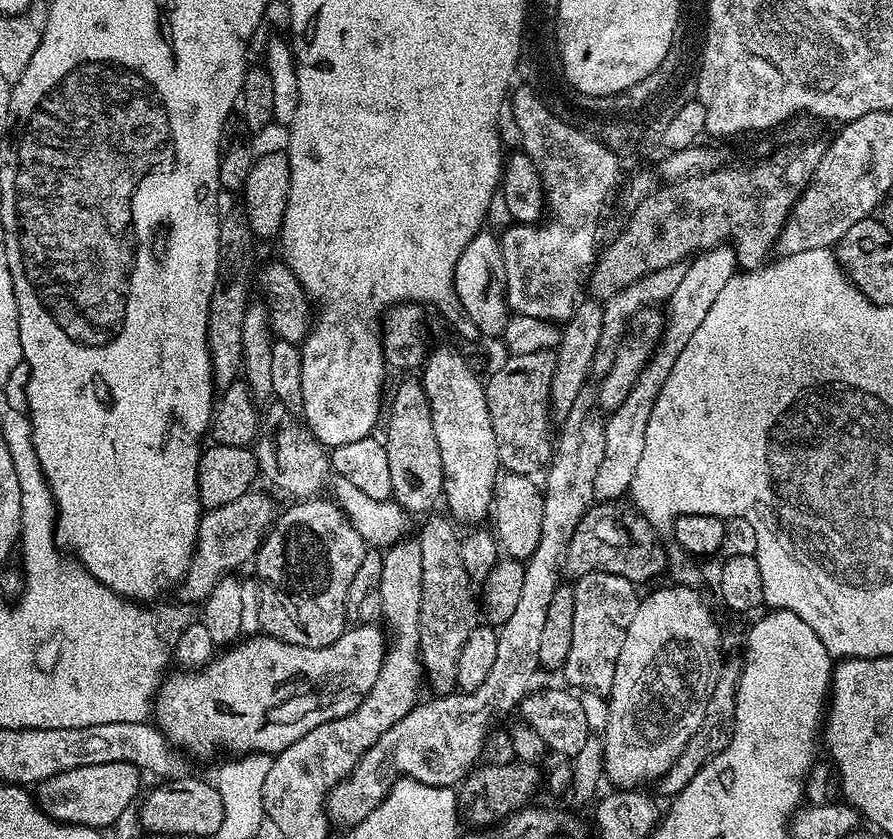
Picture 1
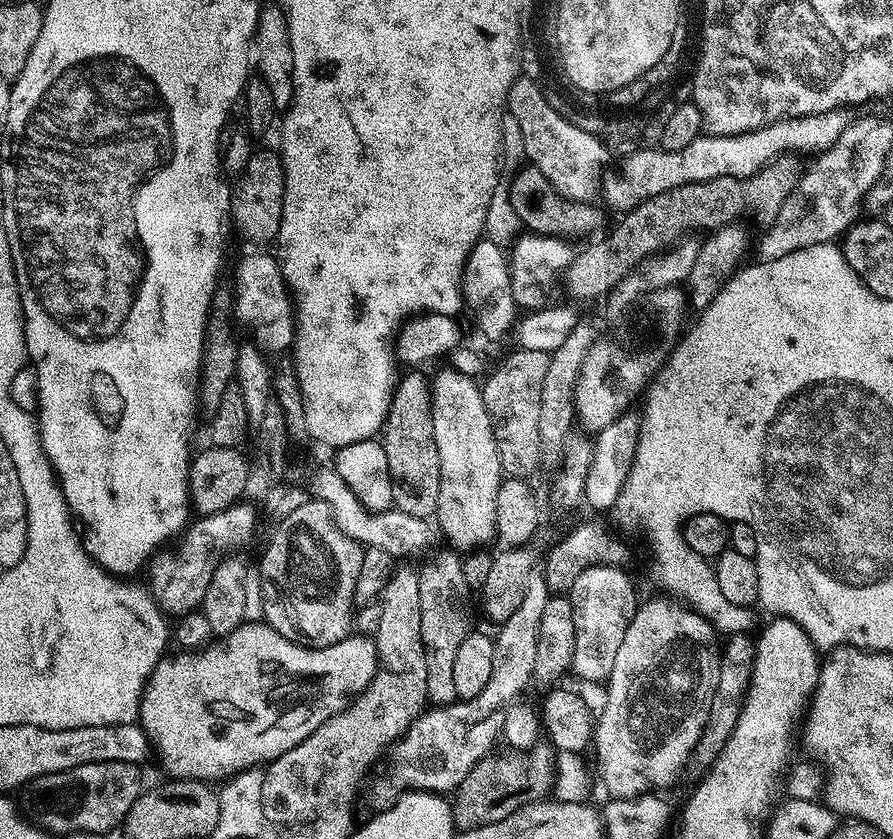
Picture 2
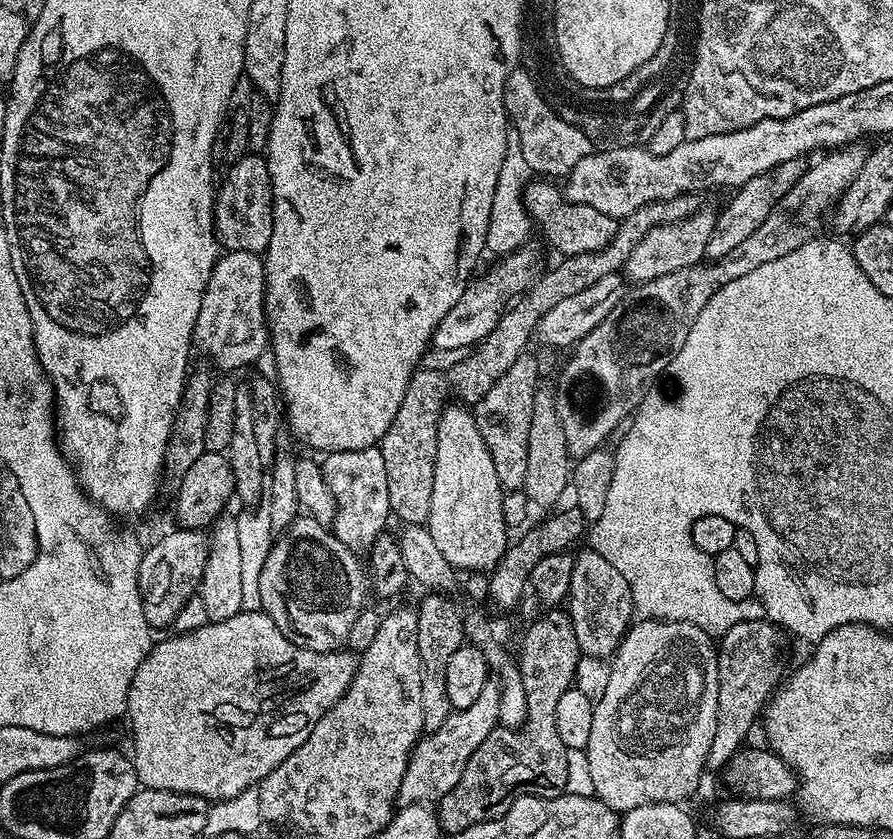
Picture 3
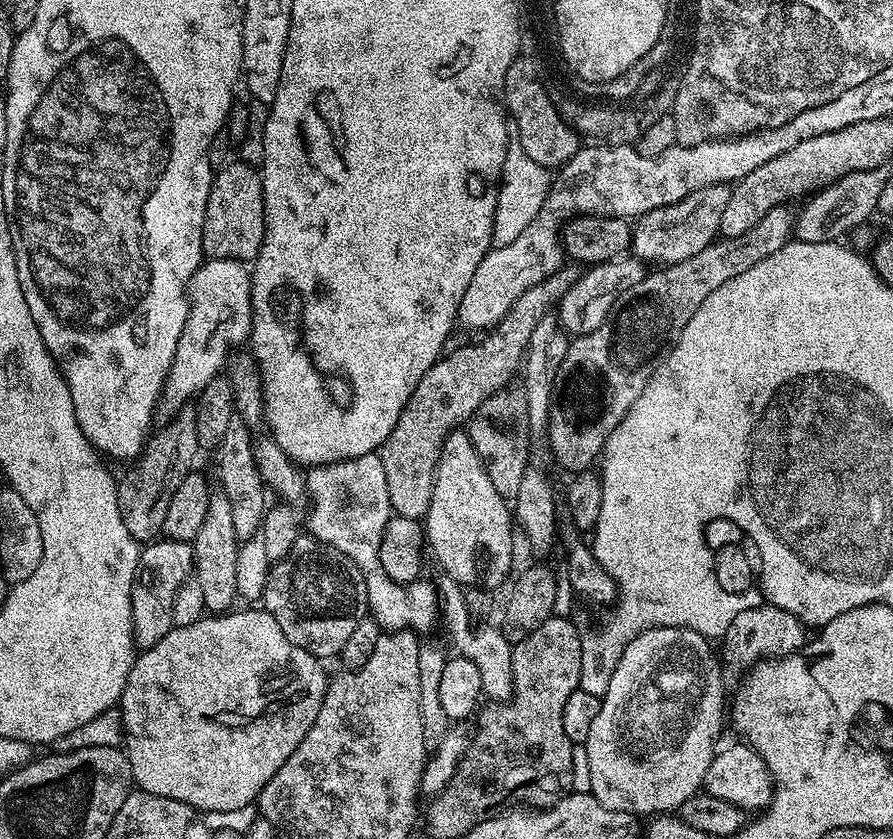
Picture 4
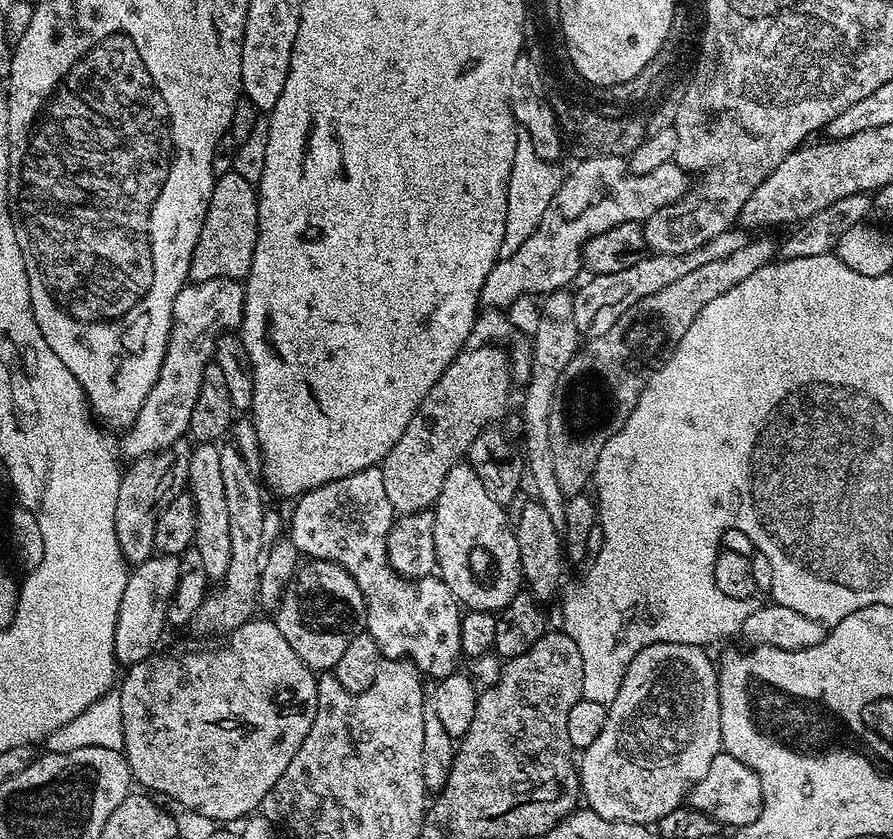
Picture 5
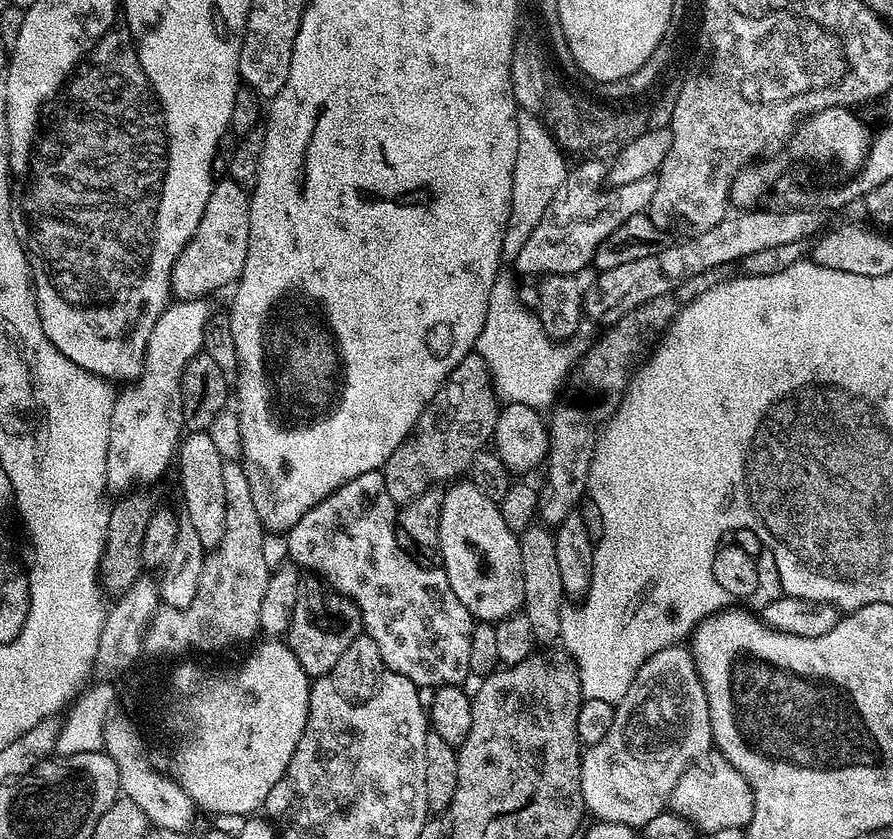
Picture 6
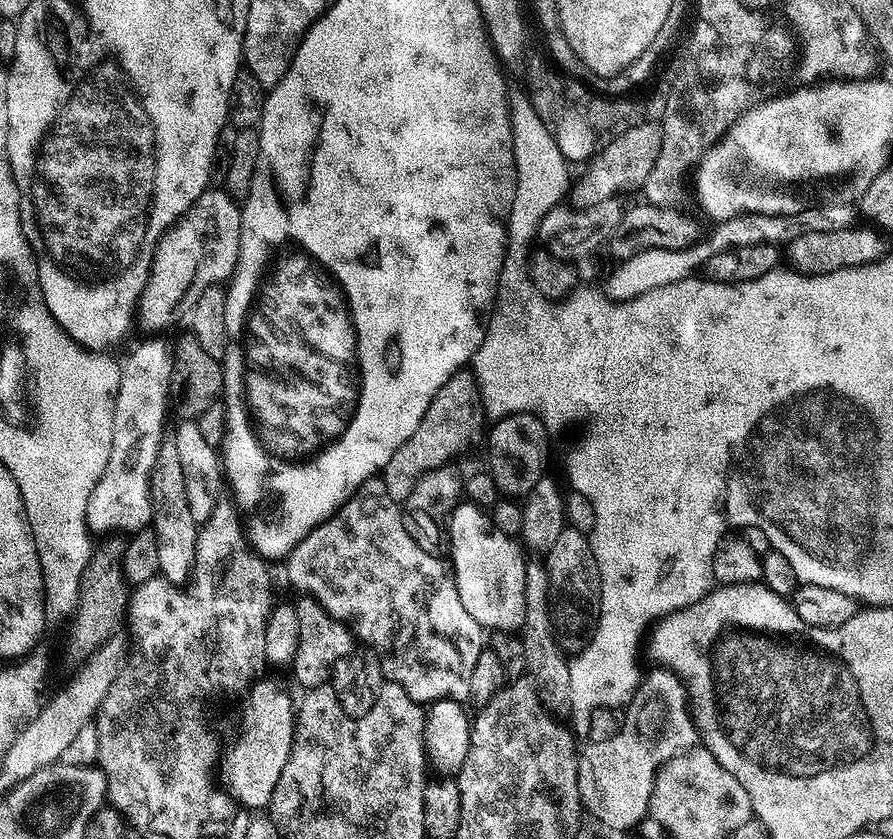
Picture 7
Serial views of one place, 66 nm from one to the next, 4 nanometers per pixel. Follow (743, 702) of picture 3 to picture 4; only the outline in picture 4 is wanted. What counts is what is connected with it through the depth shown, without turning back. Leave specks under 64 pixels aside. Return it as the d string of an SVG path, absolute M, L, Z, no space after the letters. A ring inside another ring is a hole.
M763 602L757 609L743 611L734 622L727 627L722 644L722 664L725 669L744 674L751 669L753 664L769 658L791 656L792 653L801 651L806 643L806 626L794 614L790 614L779 603Z

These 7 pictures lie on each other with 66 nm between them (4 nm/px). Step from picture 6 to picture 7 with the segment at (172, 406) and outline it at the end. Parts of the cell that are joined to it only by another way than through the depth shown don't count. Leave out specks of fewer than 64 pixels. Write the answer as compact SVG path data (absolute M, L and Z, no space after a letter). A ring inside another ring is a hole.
M144 340L136 349L132 352L132 357L128 361L123 361L122 371L120 374L120 389L116 395L116 401L114 402L114 430L112 431L112 437L110 438L110 458L108 459L108 469L102 474L102 478L98 482L98 486L94 486L94 494L90 494L90 502L88 503L88 527L93 533L99 534L99 532L108 532L104 534L116 534L120 527L123 526L128 534L135 533L138 525L148 526L153 523L152 521L152 502L151 502L151 474L155 469L156 460L159 458L159 450L161 444L166 439L166 433L164 433L164 423L168 420L168 388L173 387L172 382L172 361L174 359L173 349L168 348L168 344L164 340Z

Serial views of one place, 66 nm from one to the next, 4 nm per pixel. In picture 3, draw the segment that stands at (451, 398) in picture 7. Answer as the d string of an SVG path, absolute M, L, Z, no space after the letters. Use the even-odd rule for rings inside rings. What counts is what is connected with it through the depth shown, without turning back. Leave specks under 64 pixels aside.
M696 194L683 195L669 200L654 201L652 204L634 210L632 214L617 223L614 238L602 251L566 256L557 259L557 264L549 272L542 273L543 271L541 271L535 280L511 301L510 307L501 313L500 320L490 330L489 336L473 347L467 353L469 356L465 360L458 361L448 373L444 373L440 368L417 367L406 386L406 394L402 394L402 406L398 406L398 410L392 413L390 426L384 430L384 435L380 437L378 445L382 458L386 462L386 486L390 490L391 515L395 519L397 516L405 525L427 525L428 523L430 494L434 490L434 458L438 450L438 422L446 405L451 401L448 399L451 398L452 392L469 402L475 402L484 397L486 390L490 390L490 386L494 386L494 382L498 382L498 378L502 378L502 374L506 374L506 370L510 370L510 366L514 366L514 362L518 362L518 358L525 355L527 348L524 347L531 342L532 336L534 340L537 335L542 322L542 314L548 313L565 298L571 298L573 294L578 294L579 291L594 286L594 282L607 276L616 276L625 267L627 259L634 251L634 246L645 239L648 232L664 225L679 224L681 221L692 218L701 207L700 198Z

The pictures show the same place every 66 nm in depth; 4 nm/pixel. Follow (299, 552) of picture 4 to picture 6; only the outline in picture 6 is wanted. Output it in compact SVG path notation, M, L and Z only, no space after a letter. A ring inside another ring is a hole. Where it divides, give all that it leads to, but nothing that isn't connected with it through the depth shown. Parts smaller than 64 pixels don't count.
M304 578L301 579L295 599L286 643L294 658L298 658L302 670L306 670L308 677L331 676L338 658L362 635L363 626L358 606L354 606L352 600L347 600L341 592L332 591L319 579Z

